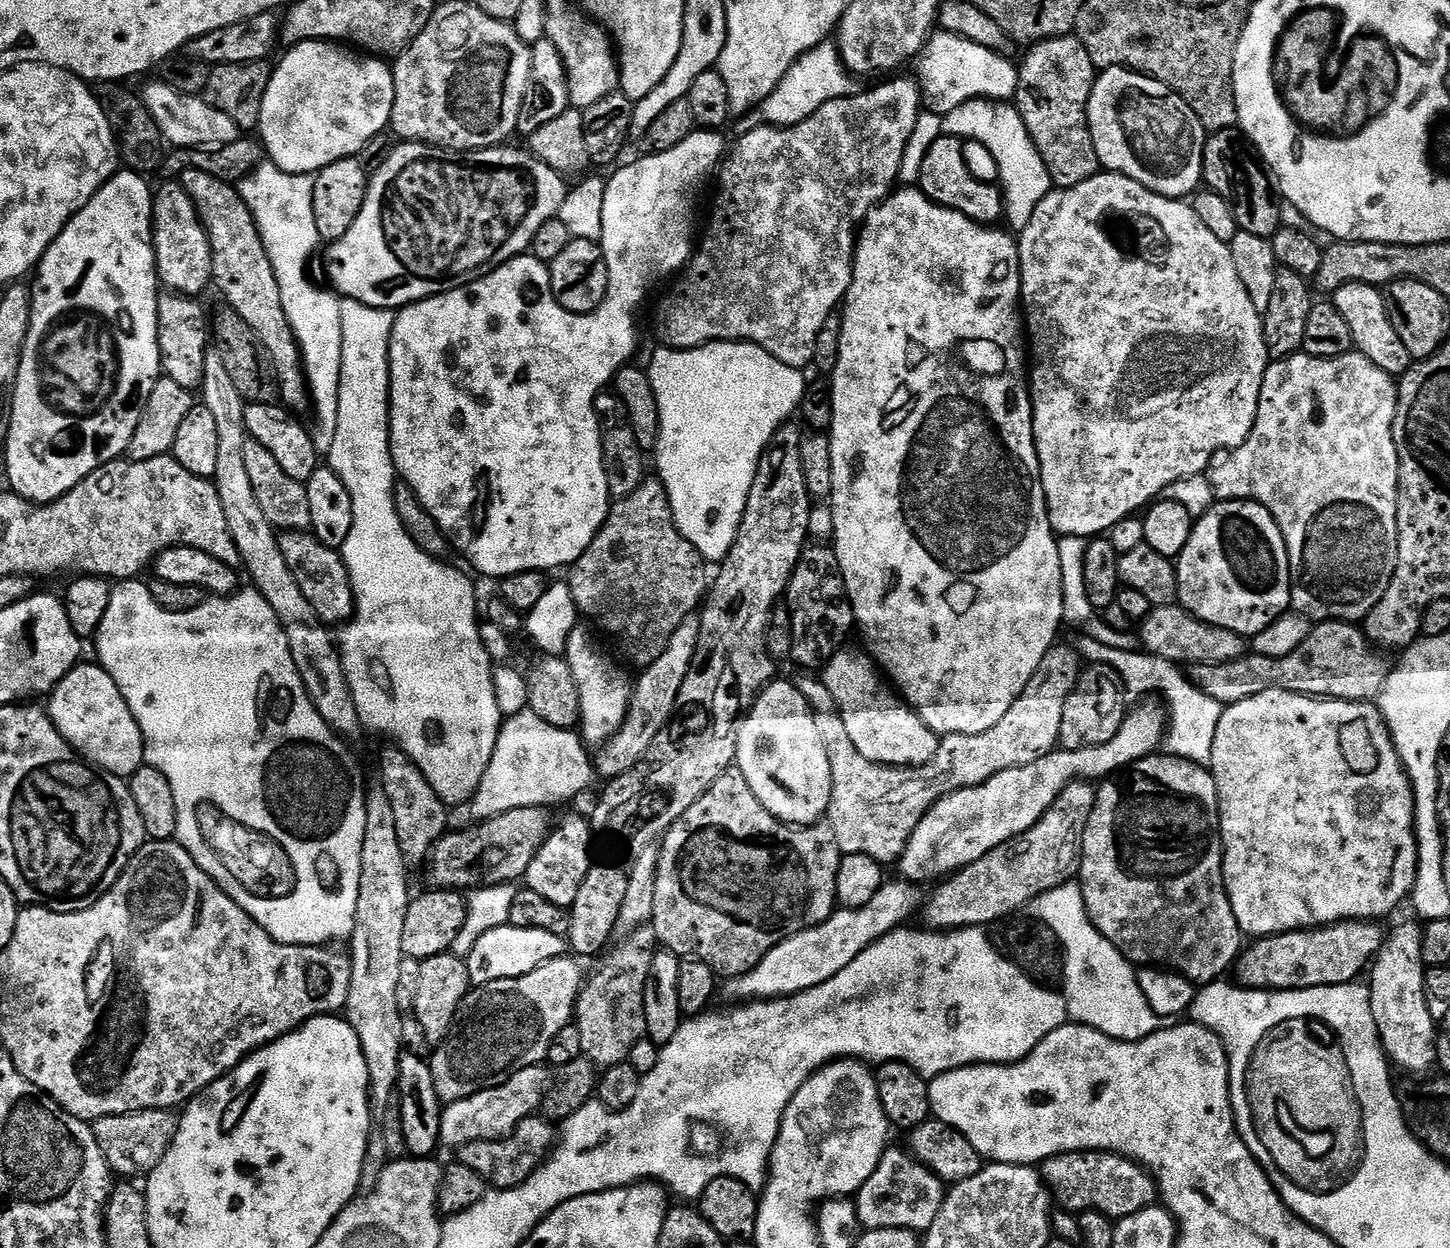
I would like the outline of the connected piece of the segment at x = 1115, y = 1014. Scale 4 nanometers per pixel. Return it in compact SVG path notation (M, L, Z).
M1079 883L1059 884L1054 890L1036 896L1032 899L1032 903L1027 905L1026 912L1029 912L1028 916L1033 921L1045 924L1050 930L1054 930L1061 948L1064 949L1062 995L1068 1007L1069 1021L1090 1026L1115 1040L1141 1040L1161 1028L1162 1018L1154 1014L1150 1002L1146 1002L1146 994L1142 994L1137 969L1090 922Z

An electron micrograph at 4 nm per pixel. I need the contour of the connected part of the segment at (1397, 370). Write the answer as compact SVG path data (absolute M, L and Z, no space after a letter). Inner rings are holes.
M1347 284L1331 293L1330 302L1346 318L1346 326L1350 326L1350 334L1355 351L1361 352L1374 366L1386 370L1394 378L1408 373L1414 361L1410 350L1398 338L1398 330L1394 330L1394 322L1390 322L1388 307L1384 301L1384 293L1375 284Z

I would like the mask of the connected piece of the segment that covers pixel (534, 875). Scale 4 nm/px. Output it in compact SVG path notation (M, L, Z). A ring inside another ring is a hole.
M568 816L557 823L548 833L544 845L536 849L536 856L530 862L522 880L534 894L542 894L546 902L554 902L554 906L565 910L571 909L572 903L578 898L578 890L582 890L582 882L586 874L593 868L592 848L594 852L594 837L592 825L580 816Z

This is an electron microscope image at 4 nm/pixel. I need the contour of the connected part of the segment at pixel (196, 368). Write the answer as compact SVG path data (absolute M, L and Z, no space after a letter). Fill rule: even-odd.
M166 294L166 302L158 306L158 346L163 375L190 393L204 387L206 358L210 351L210 316L204 313L200 303L196 298Z

